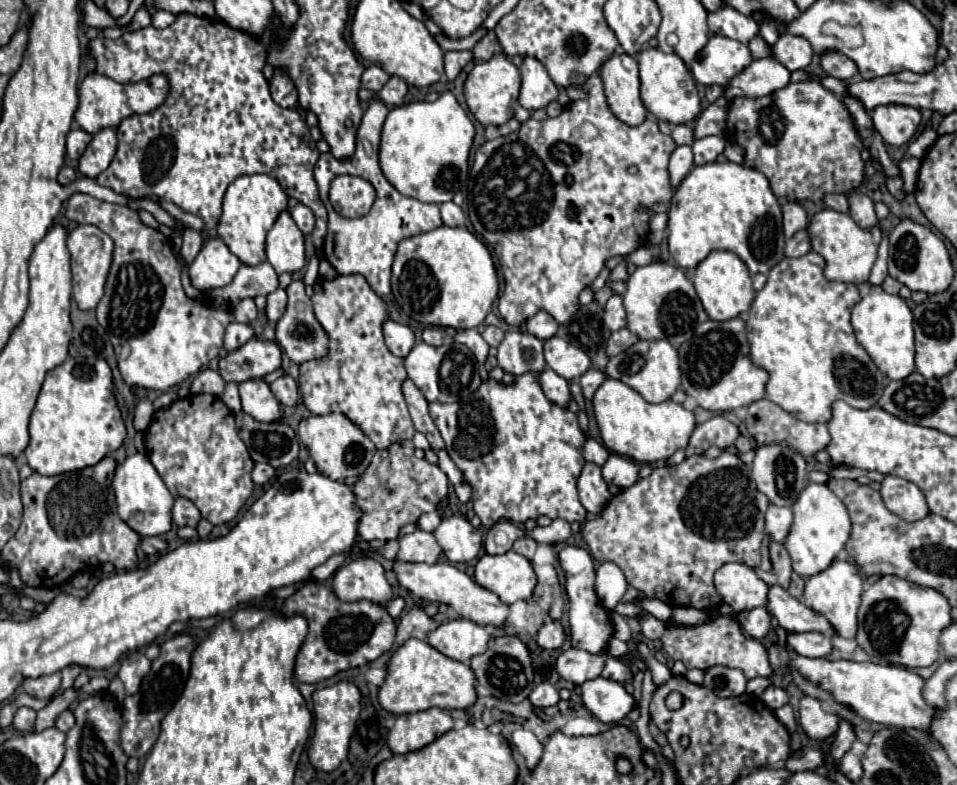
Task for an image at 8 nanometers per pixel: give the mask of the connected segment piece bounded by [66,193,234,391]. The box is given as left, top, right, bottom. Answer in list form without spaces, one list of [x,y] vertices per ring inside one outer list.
[[[74,193],[68,199],[66,217],[76,223],[96,225],[114,241],[114,261],[106,279],[106,293],[96,307],[96,317],[98,323],[110,325],[110,341],[116,351],[118,369],[128,385],[166,391],[174,385],[180,385],[190,375],[198,373],[220,355],[224,329],[228,323],[234,321],[234,317],[230,311],[214,309],[202,301],[192,301],[186,297],[180,283],[180,265],[172,253],[168,237],[164,237],[160,229],[144,225],[138,213],[128,209],[126,205],[98,201],[86,193]]]

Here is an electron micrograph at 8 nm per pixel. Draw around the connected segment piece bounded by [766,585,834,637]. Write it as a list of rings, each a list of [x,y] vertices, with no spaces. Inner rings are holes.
[[[772,585],[768,589],[766,607],[778,619],[780,627],[784,627],[784,629],[794,629],[798,633],[802,633],[802,631],[820,631],[828,637],[834,635],[832,625],[822,615],[808,609],[802,601],[794,599],[780,585]]]

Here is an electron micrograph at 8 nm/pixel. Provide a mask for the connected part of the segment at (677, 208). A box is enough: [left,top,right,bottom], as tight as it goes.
[668,161,784,273]

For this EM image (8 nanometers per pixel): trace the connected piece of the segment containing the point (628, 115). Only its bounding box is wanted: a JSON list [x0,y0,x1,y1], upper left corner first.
[598,53,648,125]

